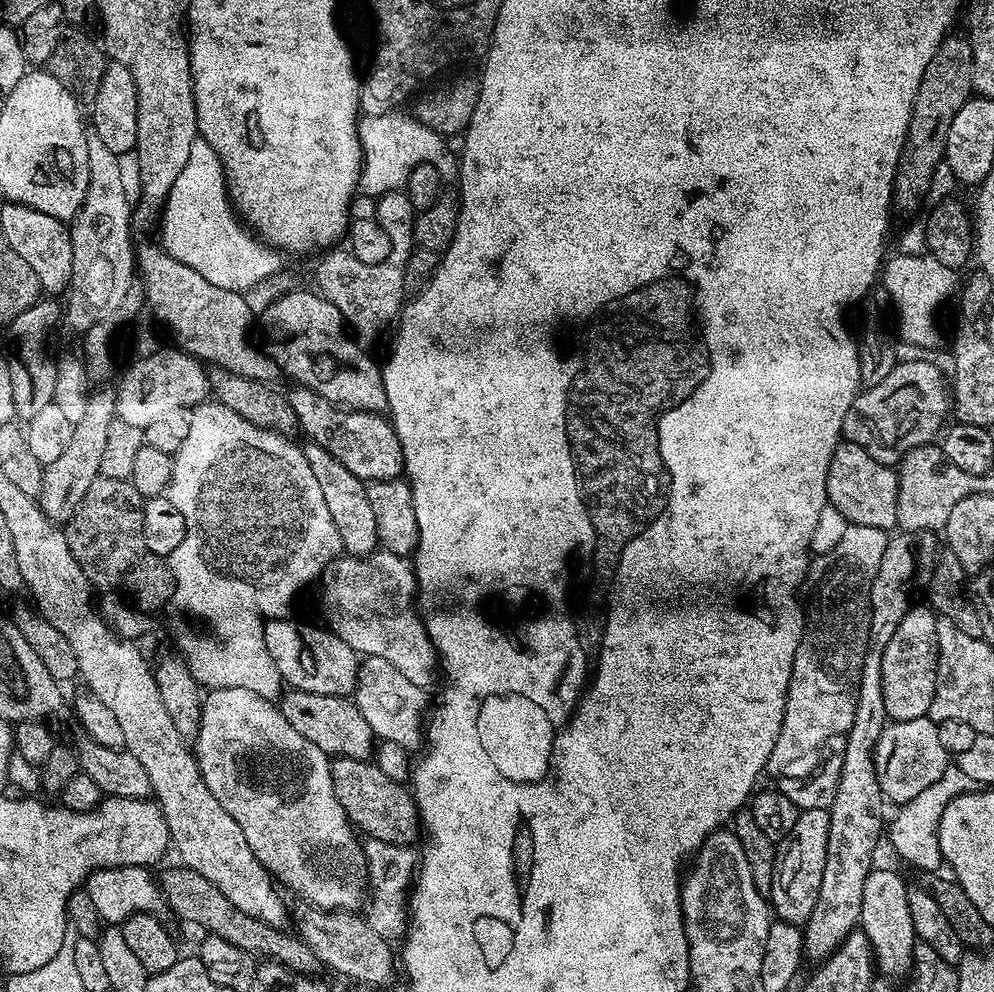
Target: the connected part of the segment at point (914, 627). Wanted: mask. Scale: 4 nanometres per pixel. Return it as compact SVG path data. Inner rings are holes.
M924 603L925 605L918 604L909 607L907 614L902 618L902 622L898 622L898 628L894 630L894 636L890 638L890 642L882 654L882 698L889 721L927 716L930 710L930 702L934 702L936 663L940 657L936 643L938 616L927 603Z

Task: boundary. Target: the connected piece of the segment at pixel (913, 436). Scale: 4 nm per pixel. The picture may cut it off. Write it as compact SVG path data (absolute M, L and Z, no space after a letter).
M901 359L882 378L882 382L867 385L856 397L850 406L850 410L844 419L843 439L850 444L862 446L866 451L873 454L884 454L887 448L892 448L908 432L908 438L913 445L925 444L933 439L936 431L941 431L940 423L944 420L944 415L950 412L950 388L946 383L946 376L940 373L940 368L936 364L931 364L928 360L904 360Z

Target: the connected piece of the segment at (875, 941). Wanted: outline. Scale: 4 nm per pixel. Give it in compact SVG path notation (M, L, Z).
M874 868L863 887L860 928L871 942L877 966L888 976L909 971L912 966L913 950L916 945L913 916L909 908L909 887L901 876L886 868Z

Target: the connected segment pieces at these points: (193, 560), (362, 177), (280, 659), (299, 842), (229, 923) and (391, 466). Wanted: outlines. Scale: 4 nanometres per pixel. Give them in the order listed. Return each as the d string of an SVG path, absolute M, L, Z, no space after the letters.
M219 402L197 404L191 409L191 412L186 438L172 456L172 483L170 485L172 503L185 516L185 525L188 527L185 540L170 557L172 572L176 576L176 585L180 587L180 600L192 600L192 584L196 584L196 580L212 580L212 572L208 572L208 568L212 568L212 564L208 564L208 552L212 552L212 556L220 556L220 564L216 564L216 568L220 568L220 572L224 572L224 568L228 568L228 564L224 564L224 560L232 560L232 552L236 552L236 560L248 560L248 564L276 564L276 568L280 568L280 572L288 572L288 580L292 580L292 576L296 576L296 580L304 580L304 576L311 576L315 581L324 571L325 565L341 555L344 543L340 537L340 530L330 514L326 494L322 492L322 486L318 482L310 462L304 457L304 448L301 445L291 444L288 441L291 439L287 435L252 424L251 421L239 416L237 412Z
M397 110L395 112L387 112L381 116L364 116L361 117L356 124L356 137L358 141L359 151L362 153L362 167L358 172L358 192L364 196L373 196L379 198L386 192L393 190L400 190L407 185L412 171L420 164L435 164L437 170L445 176L445 178L452 178L457 175L458 162L450 162L453 153L450 151L447 143L438 146L436 152L418 152L418 156L410 156L408 150L408 142L404 140L436 140L441 133L433 130L429 125L421 122L415 115L403 116L403 111Z
M291 618L264 621L266 650L278 670L281 681L289 689L310 694L351 697L356 691L356 675L360 669L357 652L327 627L299 624Z
M217 688L209 691L203 697L203 701L204 709L200 719L200 733L194 746L195 755L200 761L200 773L203 774L204 781L210 786L214 796L222 802L225 810L238 822L238 826L242 826L242 832L246 834L246 842L250 842L250 850L254 850L258 862L262 862L262 866L268 872L271 872L277 881L280 881L282 884L283 882L289 884L294 891L305 896L306 899L304 900L309 905L329 910L359 909L358 906L363 900L363 904L365 903L366 893L370 888L370 867L365 852L365 845L362 843L361 838L359 840L356 837L357 829L336 797L336 788L332 781L330 756L320 750L313 742L310 742L308 738L298 734L290 722L283 717L279 707L273 701L262 698L250 690L245 688Z
M177 866L177 868L168 868L164 873L158 876L159 887L163 895L168 898L169 904L173 910L178 912L183 921L192 920L199 924L213 936L226 938L228 942L241 948L244 952L249 952L253 958L263 958L264 960L273 960L282 966L286 966L294 974L300 972L321 971L322 965L314 950L302 940L299 935L292 934L282 928L275 928L234 906L214 882L206 882L202 874L195 872L193 868Z
M305 386L293 388L288 394L289 404L299 427L304 428L315 443L334 454L355 477L365 482L381 482L403 475L404 452L395 427L386 416L339 406Z

